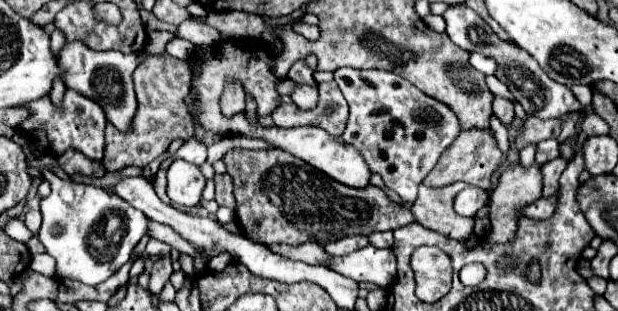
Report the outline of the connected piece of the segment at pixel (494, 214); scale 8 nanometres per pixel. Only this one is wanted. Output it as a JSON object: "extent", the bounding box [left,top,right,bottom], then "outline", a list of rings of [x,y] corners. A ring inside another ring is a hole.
{"extent":[488,163,542,243],"outline":[[[534,163],[530,169],[520,165],[508,165],[500,179],[498,187],[492,191],[490,221],[492,229],[488,233],[490,241],[504,243],[502,239],[512,239],[518,219],[518,207],[534,203],[542,197],[542,175],[540,165]]]}

